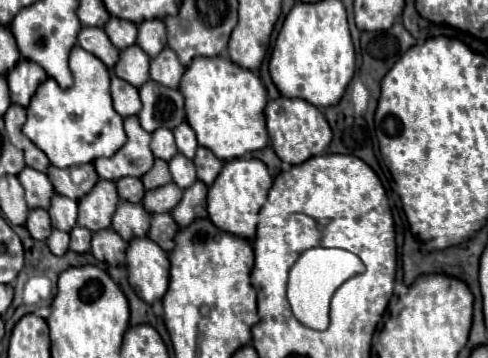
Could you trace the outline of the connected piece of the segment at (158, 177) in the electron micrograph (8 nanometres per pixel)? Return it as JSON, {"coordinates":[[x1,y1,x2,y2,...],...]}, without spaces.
{"coordinates":[[155,159,155,165,151,167,151,171,147,171,147,175,141,177,141,181,143,181,145,189,155,189,155,187,171,183,171,173,167,167,167,161]]}

